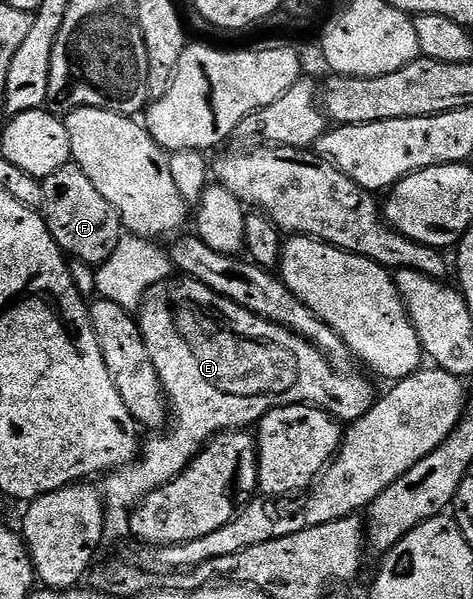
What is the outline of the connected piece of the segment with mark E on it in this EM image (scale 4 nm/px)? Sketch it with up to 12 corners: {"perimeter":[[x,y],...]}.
{"perimeter":[[193,278],[149,288],[171,421],[104,475],[132,511],[218,434],[284,406],[362,418],[375,393]]}

